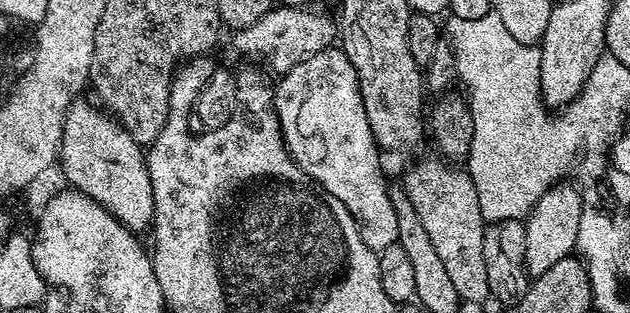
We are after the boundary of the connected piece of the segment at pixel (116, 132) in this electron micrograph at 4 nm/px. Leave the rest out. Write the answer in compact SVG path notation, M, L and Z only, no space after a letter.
M79 98L64 118L60 168L71 189L85 193L135 234L154 223L152 182L146 169L143 145L138 144L111 113L97 103L85 104Z

